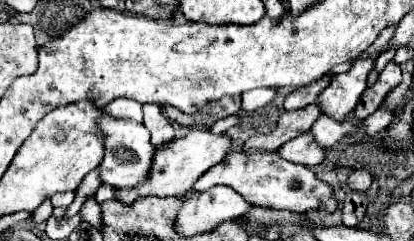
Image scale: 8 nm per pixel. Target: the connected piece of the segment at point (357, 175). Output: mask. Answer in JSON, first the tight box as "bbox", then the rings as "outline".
{"bbox":[347,169,373,191],"outline":[[[357,169],[347,179],[347,185],[353,191],[367,191],[371,187],[371,183],[373,183],[373,177],[371,177],[371,173],[367,169]]]}

